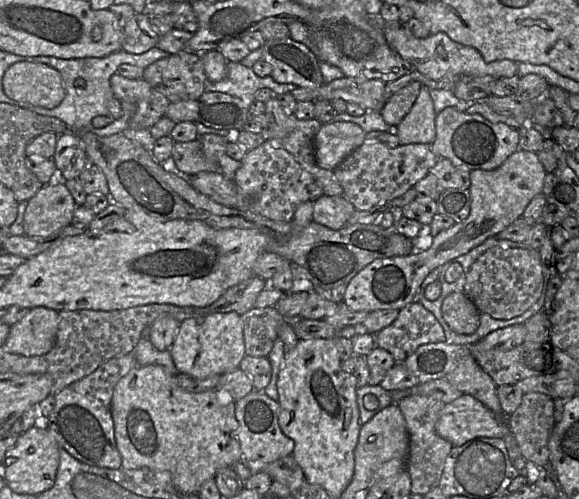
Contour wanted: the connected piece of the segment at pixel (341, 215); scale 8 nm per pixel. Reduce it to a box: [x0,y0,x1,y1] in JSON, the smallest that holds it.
[313,195,354,230]

